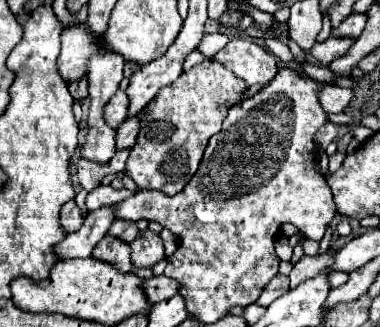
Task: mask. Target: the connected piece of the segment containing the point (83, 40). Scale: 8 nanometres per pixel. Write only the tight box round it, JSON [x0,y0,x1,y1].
[58,25,98,81]

